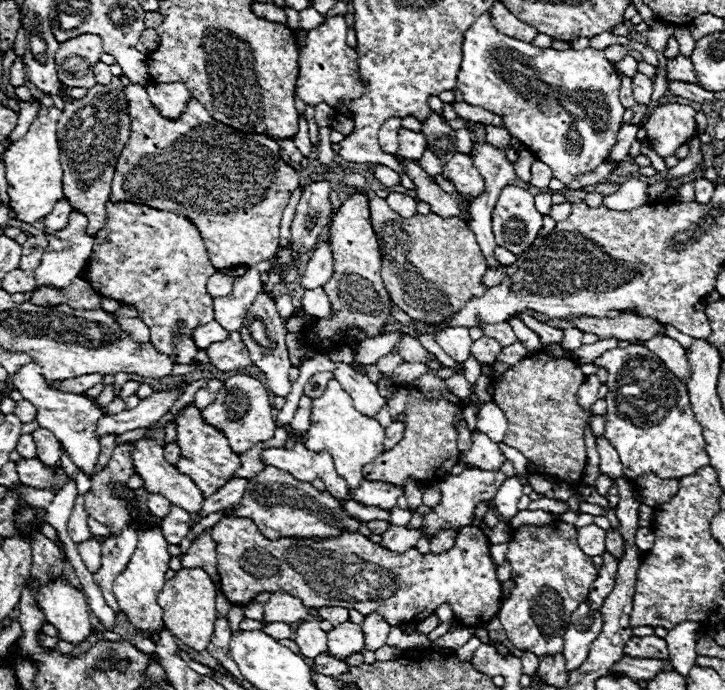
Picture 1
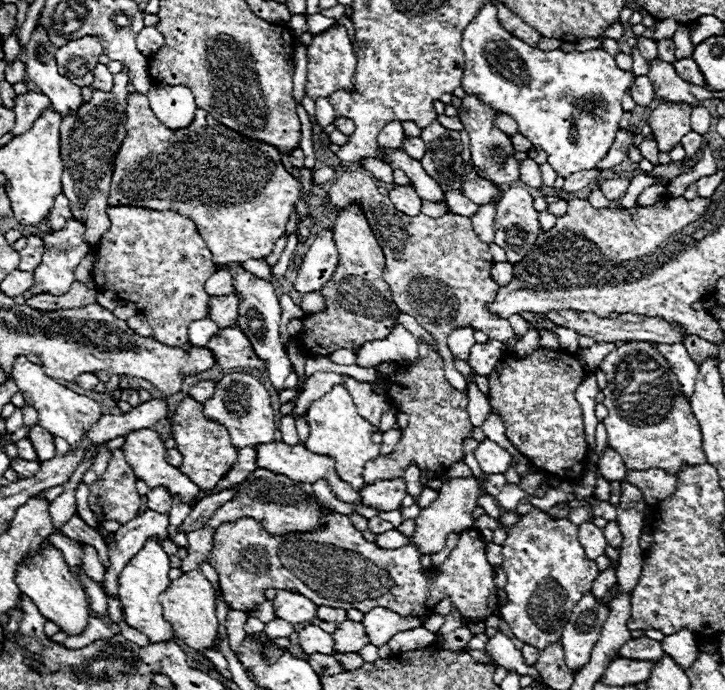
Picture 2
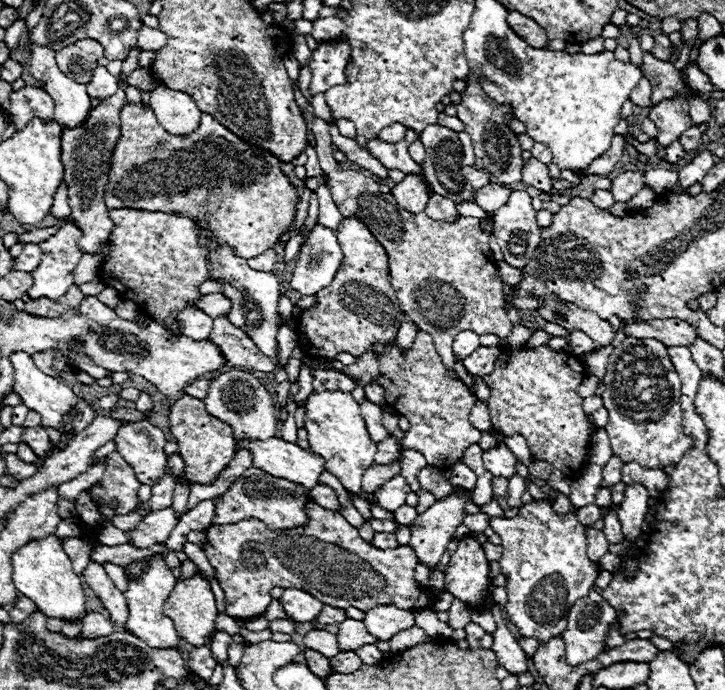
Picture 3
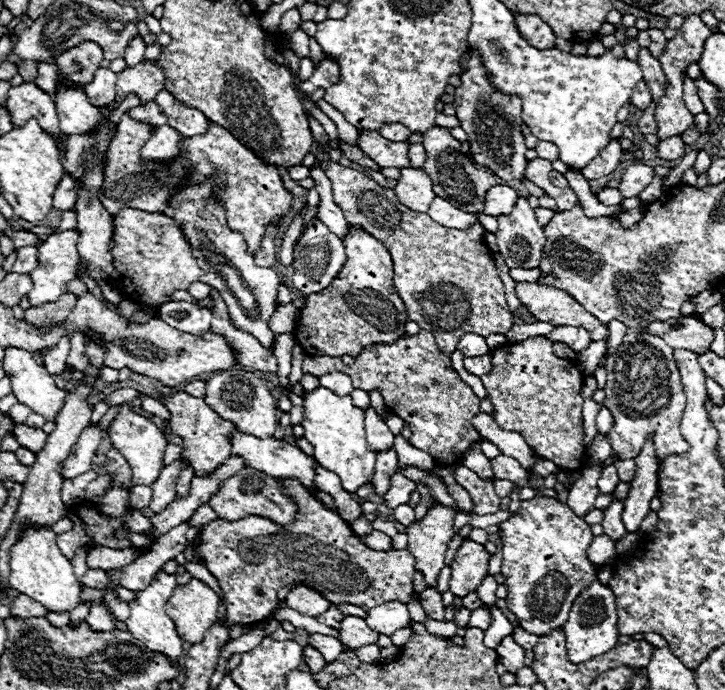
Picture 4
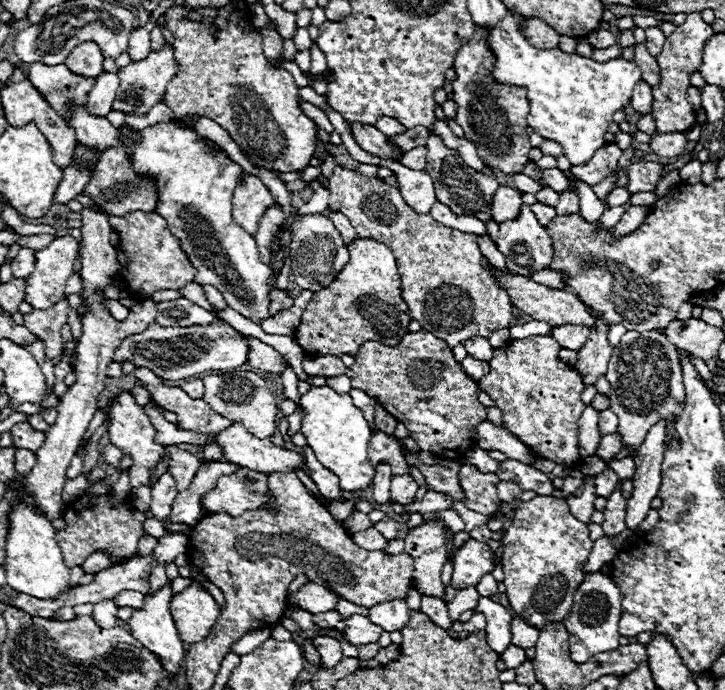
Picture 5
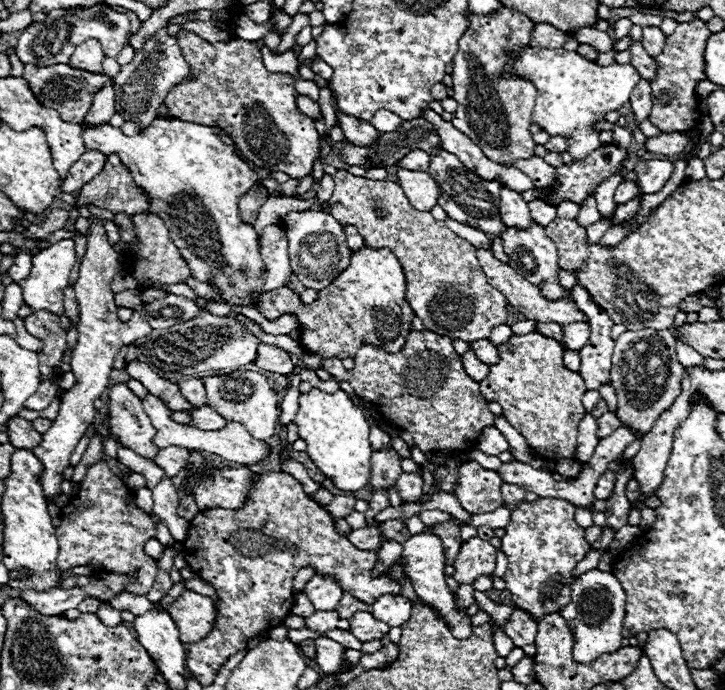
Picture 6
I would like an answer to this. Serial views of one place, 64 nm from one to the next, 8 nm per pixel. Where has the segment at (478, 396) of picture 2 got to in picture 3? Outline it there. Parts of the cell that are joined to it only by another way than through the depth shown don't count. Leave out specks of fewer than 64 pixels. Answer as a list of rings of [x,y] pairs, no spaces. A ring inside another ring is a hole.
[[[476,400],[474,408],[470,410],[470,422],[474,428],[478,428],[480,432],[488,432],[492,428],[490,424],[490,416],[488,416],[488,404],[482,400]]]

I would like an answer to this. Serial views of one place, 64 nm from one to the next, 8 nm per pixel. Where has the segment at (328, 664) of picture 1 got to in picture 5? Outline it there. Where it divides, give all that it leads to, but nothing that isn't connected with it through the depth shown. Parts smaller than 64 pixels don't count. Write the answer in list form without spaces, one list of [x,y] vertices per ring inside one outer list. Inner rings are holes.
[[[308,640],[308,642],[304,642],[302,650],[304,650],[304,658],[306,658],[306,662],[310,662],[310,664],[314,664],[314,666],[322,666],[320,654],[318,654],[318,650],[312,646],[312,642],[310,642],[310,640]]]

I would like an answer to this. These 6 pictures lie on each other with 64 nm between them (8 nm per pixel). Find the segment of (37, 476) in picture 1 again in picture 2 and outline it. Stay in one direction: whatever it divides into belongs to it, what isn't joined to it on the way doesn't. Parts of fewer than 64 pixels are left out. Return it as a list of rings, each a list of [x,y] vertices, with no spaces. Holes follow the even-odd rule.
[[[16,458],[16,460],[10,460],[10,466],[16,470],[18,478],[34,478],[36,472],[40,470],[40,462],[38,460],[26,462],[22,458]]]

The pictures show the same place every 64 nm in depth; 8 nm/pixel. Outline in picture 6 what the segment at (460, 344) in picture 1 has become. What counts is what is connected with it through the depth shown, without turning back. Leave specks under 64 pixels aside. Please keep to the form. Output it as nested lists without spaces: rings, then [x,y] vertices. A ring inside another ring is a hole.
[[[490,340],[470,342],[470,348],[474,350],[476,358],[478,358],[478,360],[482,360],[482,362],[486,362],[488,366],[492,366],[492,364],[496,364],[496,362],[498,362],[498,350],[496,350],[496,346],[492,346],[492,344],[490,344]]]

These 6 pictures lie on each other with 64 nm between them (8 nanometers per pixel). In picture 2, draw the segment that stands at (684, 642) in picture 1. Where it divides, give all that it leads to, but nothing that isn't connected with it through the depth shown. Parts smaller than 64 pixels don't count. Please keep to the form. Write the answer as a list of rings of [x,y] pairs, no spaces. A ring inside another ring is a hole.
[[[686,628],[674,632],[674,636],[666,636],[662,640],[662,648],[666,654],[670,654],[670,658],[674,658],[674,662],[678,662],[678,666],[682,666],[682,670],[688,670],[694,658],[698,658],[700,654],[696,648],[694,632]]]

